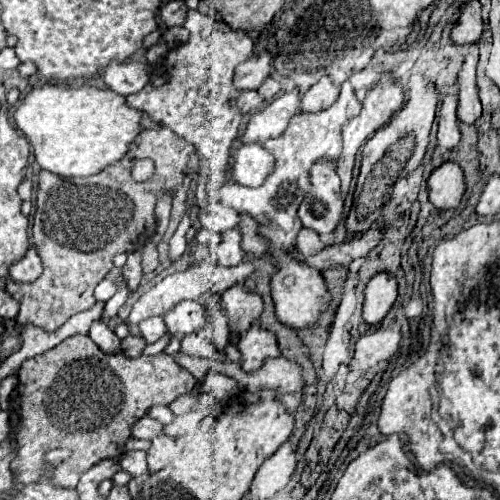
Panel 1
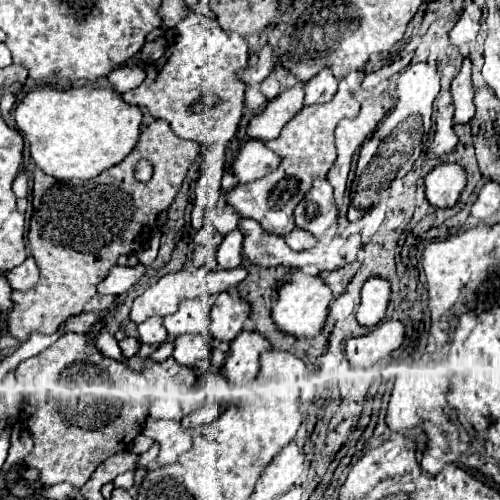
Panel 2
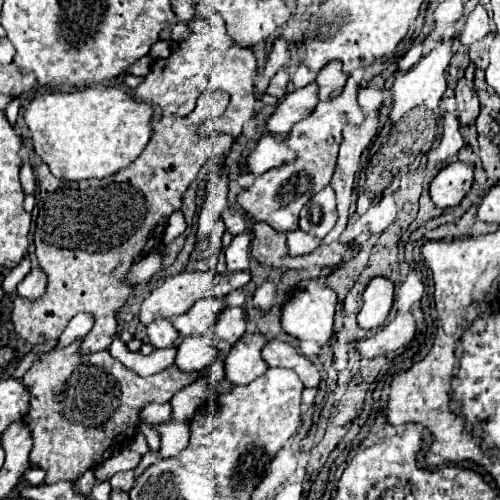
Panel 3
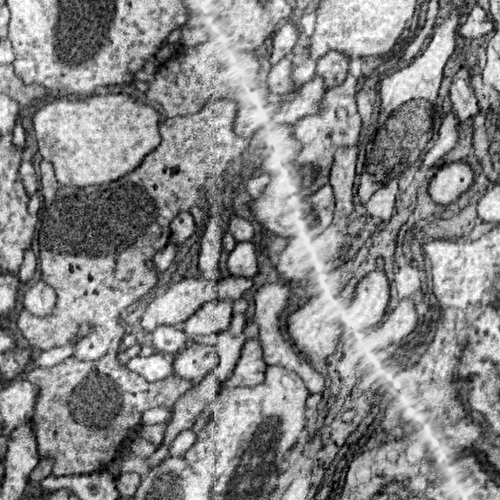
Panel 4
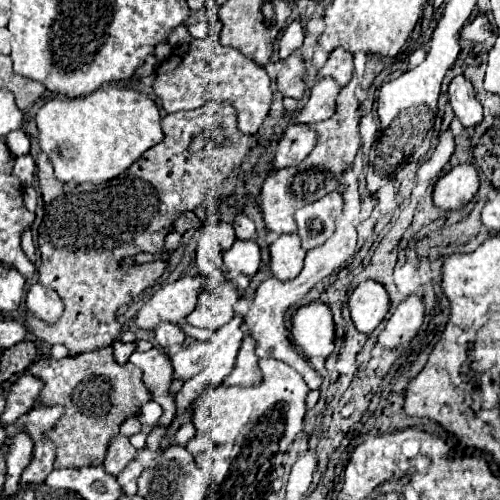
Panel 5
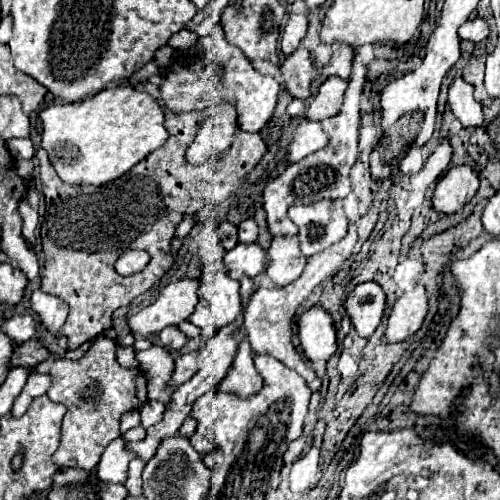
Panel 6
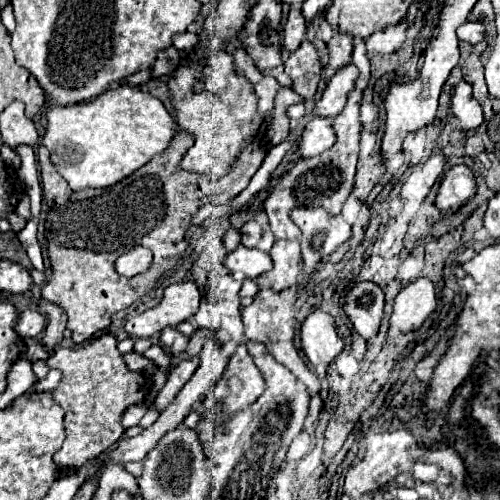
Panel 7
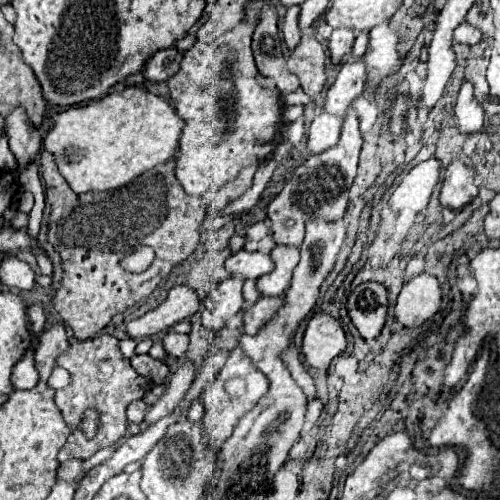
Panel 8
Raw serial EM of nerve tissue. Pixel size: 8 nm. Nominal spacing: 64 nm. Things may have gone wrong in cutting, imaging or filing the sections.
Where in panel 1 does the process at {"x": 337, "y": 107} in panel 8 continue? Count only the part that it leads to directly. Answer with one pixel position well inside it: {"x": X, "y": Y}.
{"x": 272, "y": 122}

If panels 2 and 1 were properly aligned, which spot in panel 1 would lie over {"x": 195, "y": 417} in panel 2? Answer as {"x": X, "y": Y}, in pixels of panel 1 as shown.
{"x": 190, "y": 418}

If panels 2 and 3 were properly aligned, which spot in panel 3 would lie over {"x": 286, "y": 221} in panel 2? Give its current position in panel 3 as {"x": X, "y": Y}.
{"x": 291, "y": 221}

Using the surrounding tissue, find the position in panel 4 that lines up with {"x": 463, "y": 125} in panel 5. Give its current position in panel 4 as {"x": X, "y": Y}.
{"x": 461, "y": 120}

